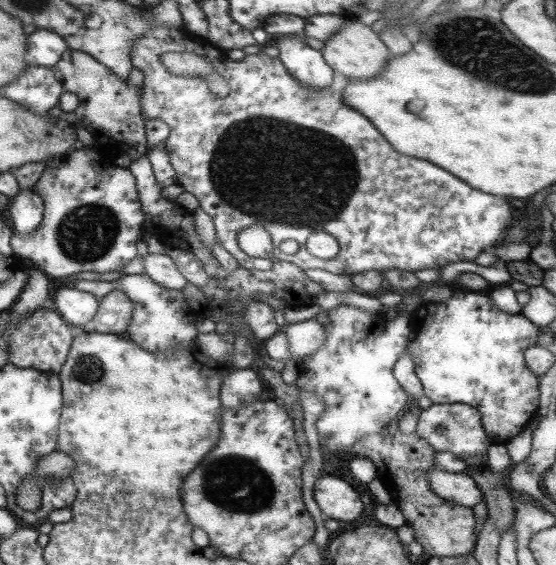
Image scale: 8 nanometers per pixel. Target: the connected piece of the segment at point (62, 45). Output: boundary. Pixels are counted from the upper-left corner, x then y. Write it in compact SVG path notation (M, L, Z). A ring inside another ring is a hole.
M37 28L27 36L27 58L37 66L51 68L67 49L65 40L52 30Z

